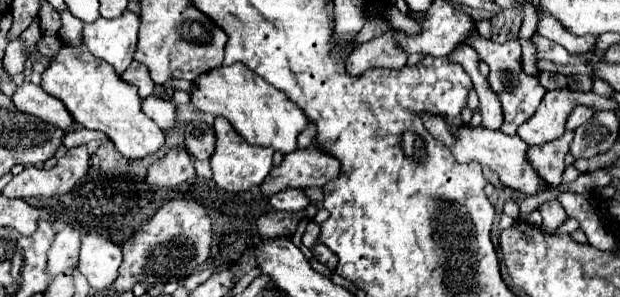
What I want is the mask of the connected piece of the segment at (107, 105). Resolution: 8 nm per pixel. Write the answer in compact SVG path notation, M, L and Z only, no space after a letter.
M83 42L81 46L61 44L41 74L41 88L45 88L47 94L59 98L77 124L87 130L105 132L109 140L113 140L115 148L127 158L151 156L165 142L163 130L141 112L141 98L137 88L123 82L119 74L115 74L113 66L89 54Z

